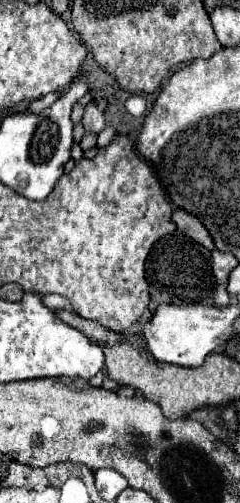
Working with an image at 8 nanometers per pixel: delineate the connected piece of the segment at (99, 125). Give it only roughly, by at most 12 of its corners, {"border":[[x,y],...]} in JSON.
{"border":[[89,102],[83,116],[87,134],[101,134],[103,112]]}

